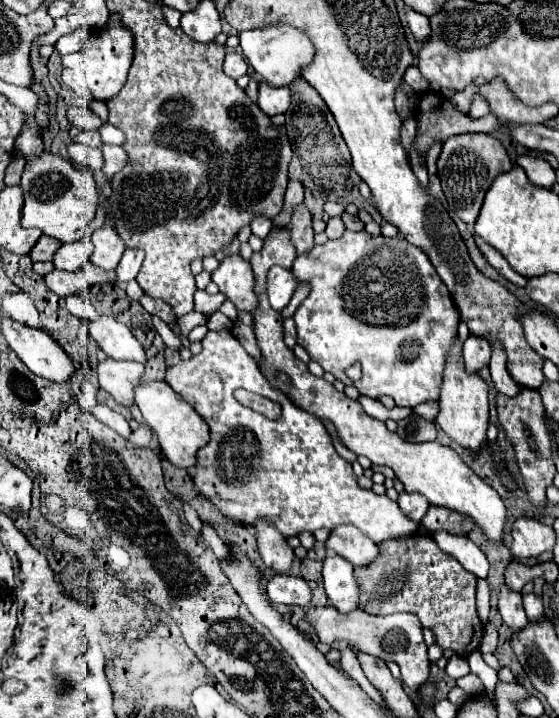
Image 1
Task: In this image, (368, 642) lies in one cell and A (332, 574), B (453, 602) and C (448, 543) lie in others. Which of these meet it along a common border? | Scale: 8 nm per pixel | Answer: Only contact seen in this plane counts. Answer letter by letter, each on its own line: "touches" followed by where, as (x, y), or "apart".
A: touches (342, 612)
B: touches (394, 613)
C: apart

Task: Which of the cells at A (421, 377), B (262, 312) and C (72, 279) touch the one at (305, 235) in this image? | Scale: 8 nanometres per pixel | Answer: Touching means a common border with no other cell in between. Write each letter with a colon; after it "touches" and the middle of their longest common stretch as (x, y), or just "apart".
A: touches (307, 251)
B: touches (290, 241)
C: apart

